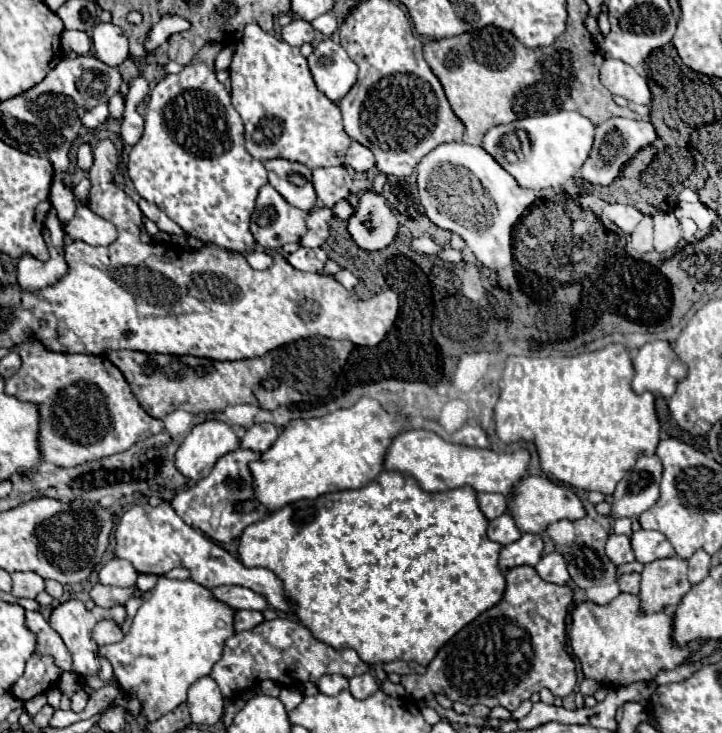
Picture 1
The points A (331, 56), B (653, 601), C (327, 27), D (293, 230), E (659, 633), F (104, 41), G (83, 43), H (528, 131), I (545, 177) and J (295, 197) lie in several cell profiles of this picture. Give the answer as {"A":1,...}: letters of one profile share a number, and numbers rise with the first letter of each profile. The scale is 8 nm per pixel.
{"A":1,"B":2,"C":3,"D":4,"E":5,"F":6,"G":7,"H":8,"I":8,"J":9}

